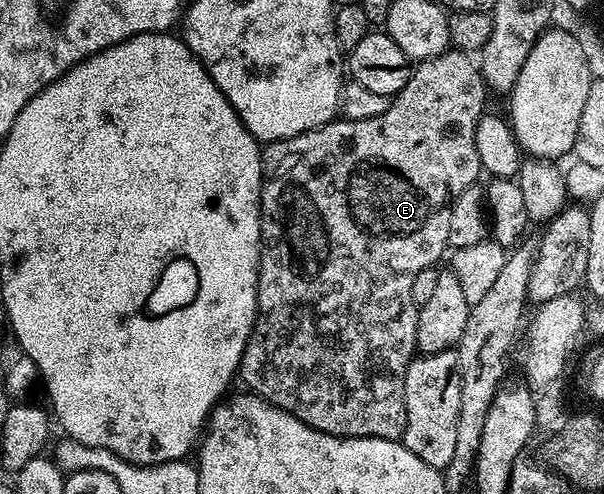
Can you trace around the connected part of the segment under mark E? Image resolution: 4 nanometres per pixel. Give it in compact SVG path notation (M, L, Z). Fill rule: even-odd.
M454 47L448 48L447 52L429 57L425 61L418 62L412 68L411 77L405 83L405 87L400 93L395 94L393 100L388 104L387 110L379 117L373 119L361 119L360 121L349 121L346 119L336 119L327 122L326 125L320 125L318 129L310 129L308 133L299 133L296 137L290 137L284 141L270 142L262 150L263 154L263 189L259 192L259 212L261 214L261 256L259 259L259 294L257 295L257 303L259 311L255 315L255 326L251 332L251 338L247 340L247 346L243 352L243 358L237 370L237 377L244 381L246 388L263 397L265 400L276 405L278 409L284 409L287 413L292 413L297 419L301 419L309 427L313 427L322 433L328 433L334 437L376 437L377 439L385 439L386 441L399 441L405 431L405 423L407 422L407 412L405 411L405 403L403 396L405 395L405 371L409 367L409 363L416 356L415 336L417 335L417 319L419 318L419 306L413 303L413 295L411 288L413 287L413 279L417 279L418 273L432 268L436 264L435 260L448 252L449 246L449 215L451 207L455 204L455 198L464 193L465 190L472 188L476 184L475 181L481 177L481 166L479 164L479 156L477 155L477 139L475 138L475 128L479 122L479 118L485 112L487 97L489 98L489 90L487 83L483 79L483 73L479 69L476 58L472 54L462 52Z

